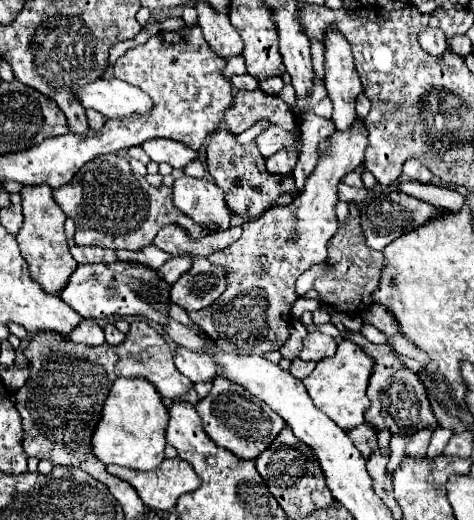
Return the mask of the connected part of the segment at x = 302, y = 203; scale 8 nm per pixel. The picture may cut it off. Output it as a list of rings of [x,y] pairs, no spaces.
[[[358,118],[356,124],[346,132],[336,130],[330,136],[332,142],[330,142],[326,154],[320,156],[316,170],[308,176],[304,192],[300,192],[300,196],[292,204],[288,204],[284,208],[270,208],[270,212],[266,212],[258,220],[246,222],[242,236],[234,244],[208,256],[208,260],[212,264],[222,264],[224,268],[228,268],[228,272],[230,272],[228,286],[226,286],[224,294],[214,304],[210,304],[204,310],[190,312],[190,318],[216,342],[216,346],[222,352],[252,352],[252,354],[264,356],[266,352],[280,350],[286,344],[286,340],[290,338],[290,320],[292,320],[290,310],[292,310],[292,304],[298,300],[298,294],[294,290],[296,278],[300,274],[304,274],[308,268],[312,268],[314,264],[324,262],[328,256],[326,244],[338,230],[338,218],[336,218],[338,184],[342,182],[342,178],[348,172],[352,172],[358,164],[364,162],[364,150],[368,146],[366,136],[368,136],[368,132],[362,126],[362,118]]]

